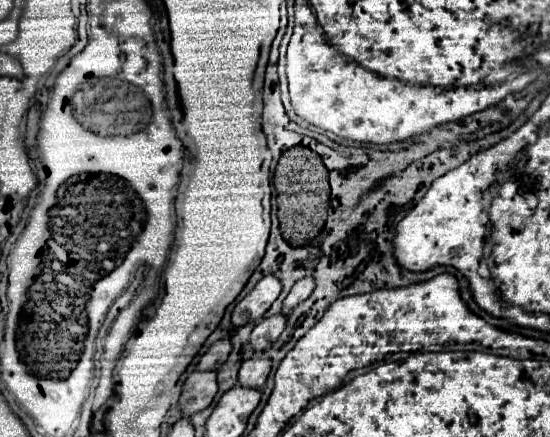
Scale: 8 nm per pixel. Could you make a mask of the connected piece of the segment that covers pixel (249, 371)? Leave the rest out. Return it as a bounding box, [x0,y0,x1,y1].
[239,358,271,388]

